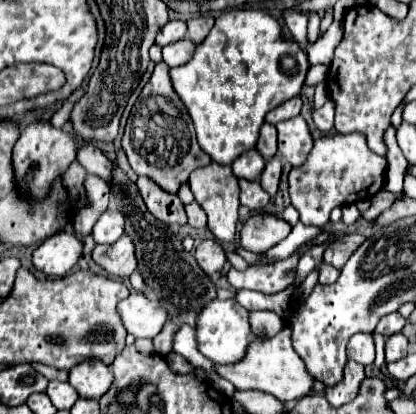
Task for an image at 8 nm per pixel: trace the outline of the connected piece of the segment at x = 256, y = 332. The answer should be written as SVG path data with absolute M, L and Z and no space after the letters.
M251 312L249 314L251 334L259 338L271 338L283 328L283 320L275 316L275 312Z

